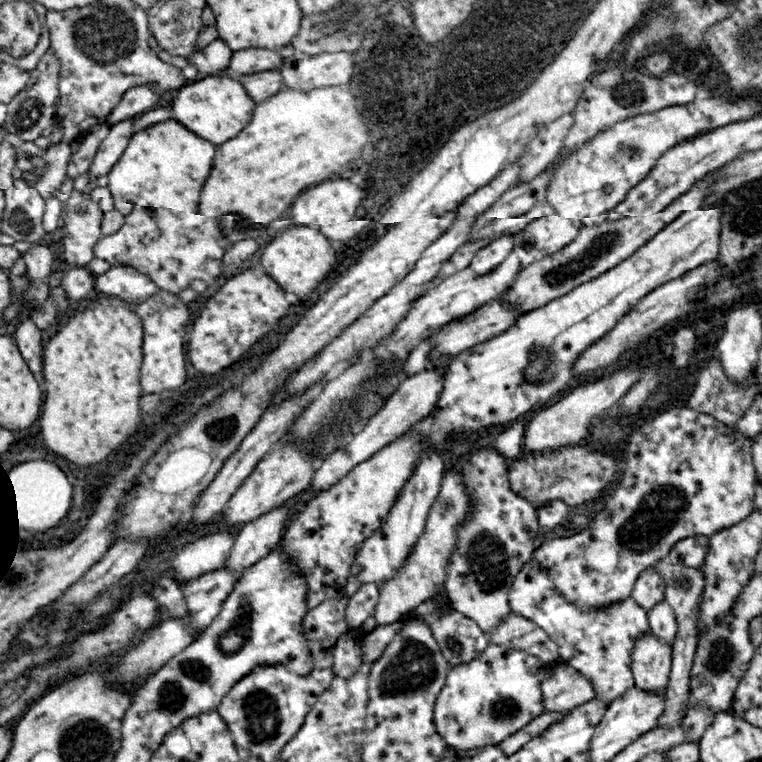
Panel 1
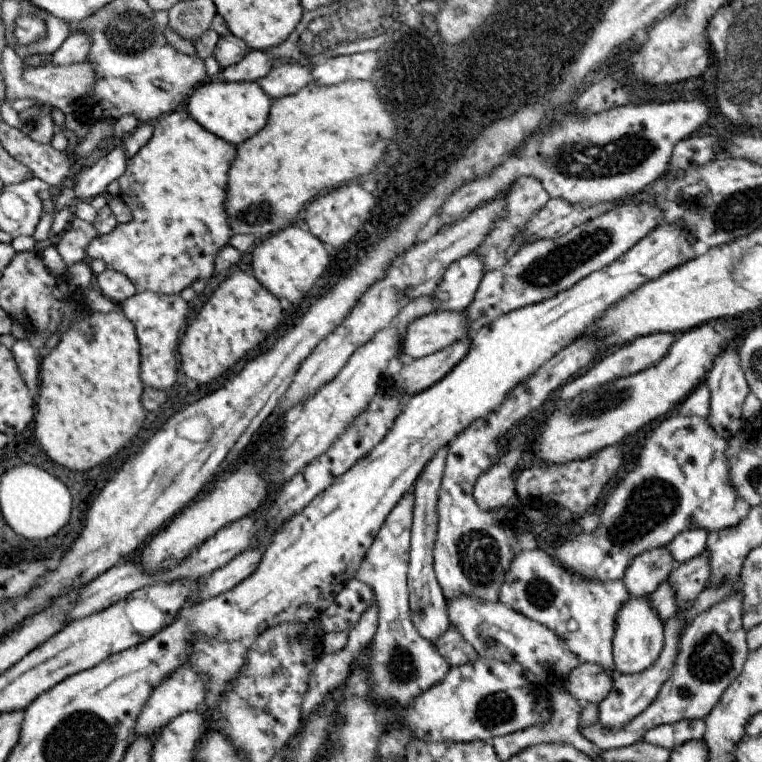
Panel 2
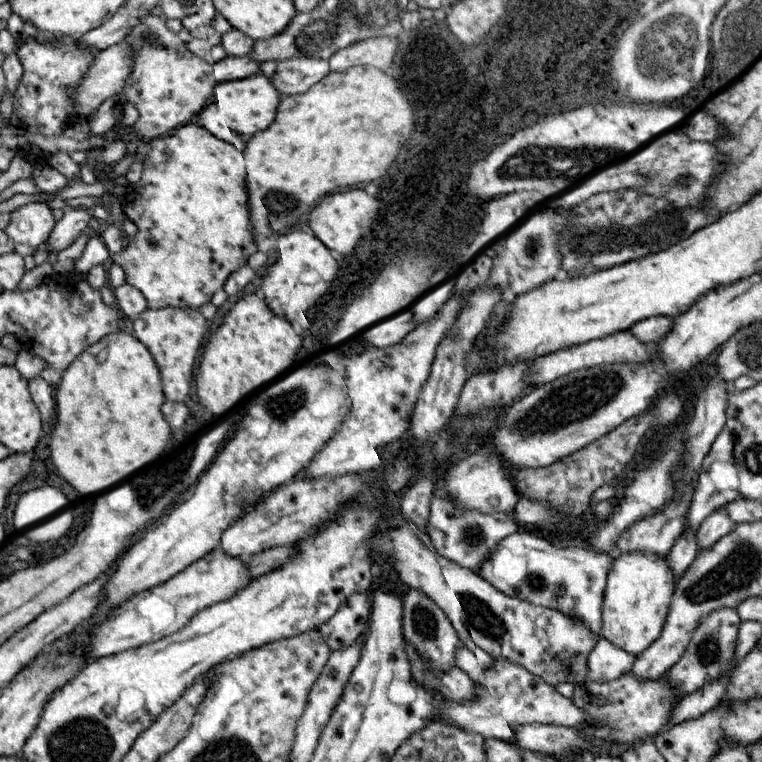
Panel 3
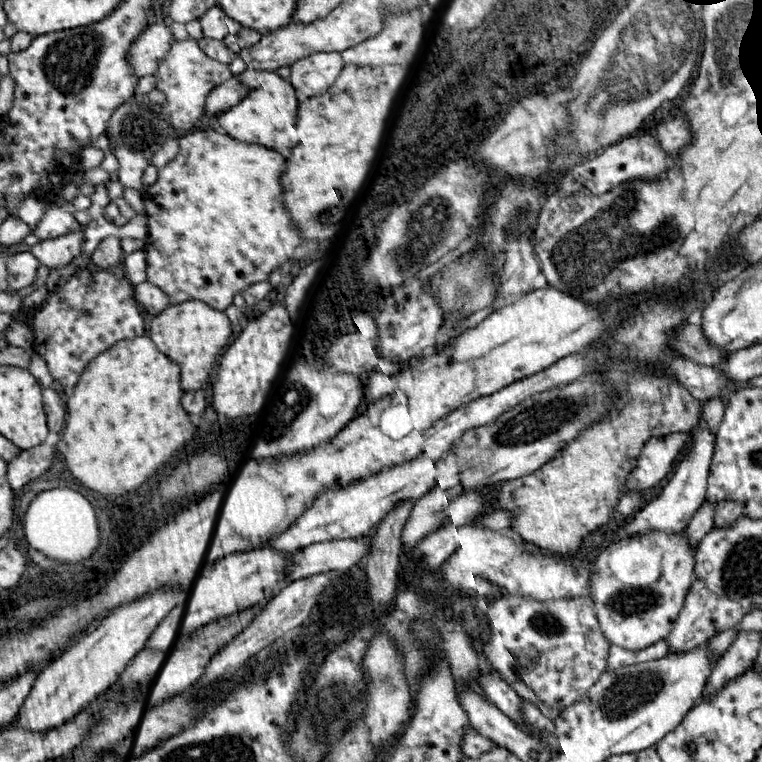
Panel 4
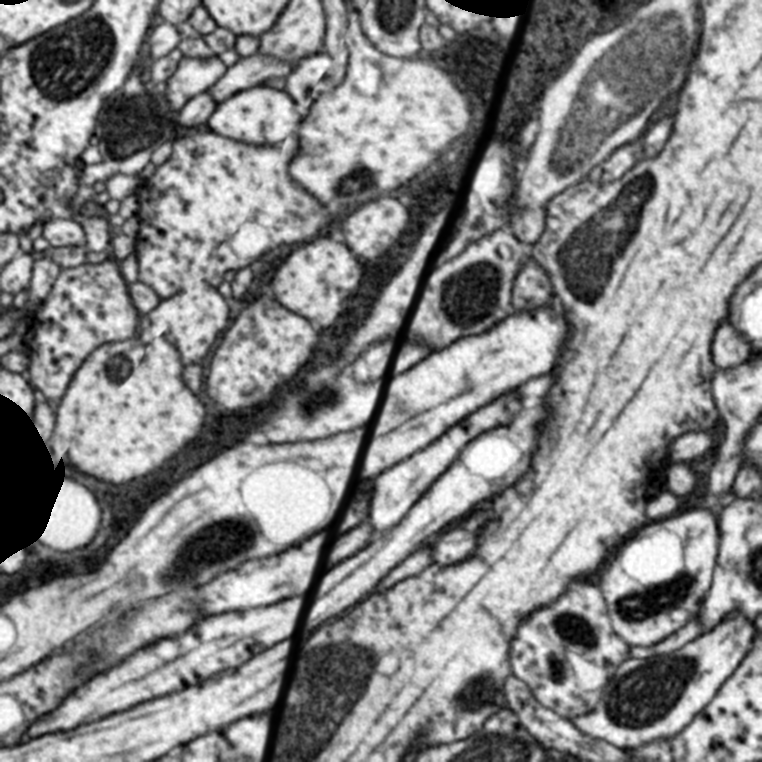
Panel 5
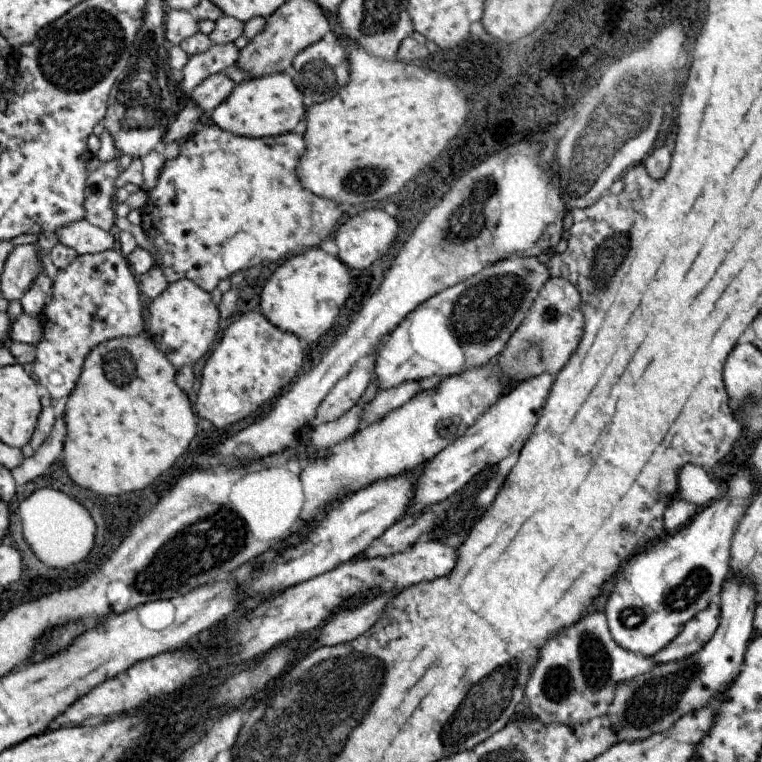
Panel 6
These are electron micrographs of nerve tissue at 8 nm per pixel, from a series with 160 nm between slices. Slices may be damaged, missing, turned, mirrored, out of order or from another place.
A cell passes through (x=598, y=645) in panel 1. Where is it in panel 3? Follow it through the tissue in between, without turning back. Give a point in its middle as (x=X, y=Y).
(x=568, y=579)

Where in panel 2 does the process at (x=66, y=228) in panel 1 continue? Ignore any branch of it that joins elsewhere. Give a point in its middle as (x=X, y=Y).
(x=73, y=246)

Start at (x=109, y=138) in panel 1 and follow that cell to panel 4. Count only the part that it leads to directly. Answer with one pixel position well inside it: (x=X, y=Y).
(x=55, y=253)

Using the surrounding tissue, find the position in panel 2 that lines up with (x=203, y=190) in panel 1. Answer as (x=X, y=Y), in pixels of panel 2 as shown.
(x=213, y=190)

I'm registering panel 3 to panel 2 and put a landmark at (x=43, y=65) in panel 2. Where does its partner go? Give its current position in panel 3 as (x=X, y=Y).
(x=47, y=75)

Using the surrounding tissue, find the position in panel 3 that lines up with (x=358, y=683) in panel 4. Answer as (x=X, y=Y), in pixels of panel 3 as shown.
(x=363, y=684)

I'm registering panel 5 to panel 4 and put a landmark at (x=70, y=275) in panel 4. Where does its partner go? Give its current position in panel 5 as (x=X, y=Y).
(x=58, y=274)

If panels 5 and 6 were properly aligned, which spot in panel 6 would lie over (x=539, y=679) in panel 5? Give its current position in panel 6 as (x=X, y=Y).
(x=542, y=690)

